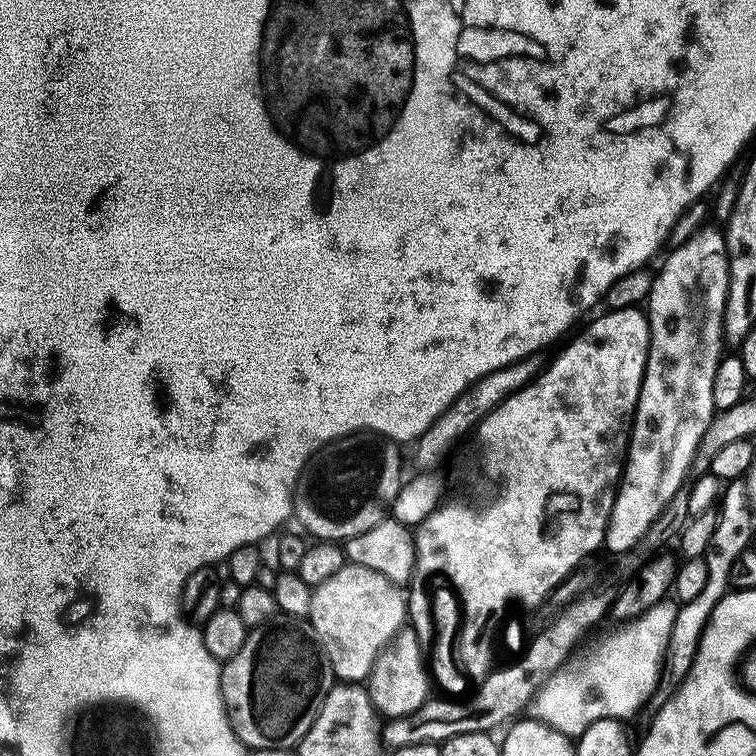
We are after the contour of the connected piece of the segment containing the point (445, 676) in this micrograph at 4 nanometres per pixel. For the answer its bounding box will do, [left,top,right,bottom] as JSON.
[410,568,468,688]

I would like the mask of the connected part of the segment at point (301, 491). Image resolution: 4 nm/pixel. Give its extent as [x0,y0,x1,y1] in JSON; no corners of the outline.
[294,438,400,542]

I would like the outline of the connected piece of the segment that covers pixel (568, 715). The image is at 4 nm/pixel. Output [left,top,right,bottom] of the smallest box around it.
[534,603,677,738]

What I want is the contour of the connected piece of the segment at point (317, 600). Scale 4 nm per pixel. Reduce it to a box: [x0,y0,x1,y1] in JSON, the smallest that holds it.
[307,563,405,682]

